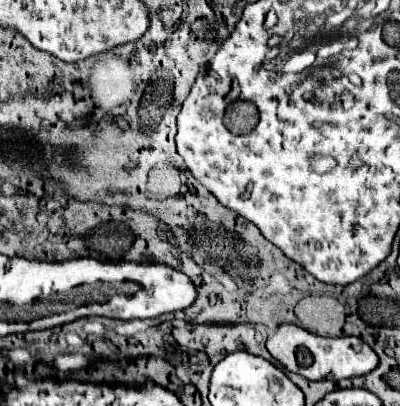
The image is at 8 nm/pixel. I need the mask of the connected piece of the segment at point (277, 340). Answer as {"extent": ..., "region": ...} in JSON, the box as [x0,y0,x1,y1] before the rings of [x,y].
{"extent":[266,325,378,381],"region":[[[280,325],[278,331],[268,337],[266,349],[288,371],[300,373],[310,381],[320,381],[326,377],[340,381],[356,375],[366,375],[378,365],[378,355],[358,337],[320,337],[298,325]]]}

